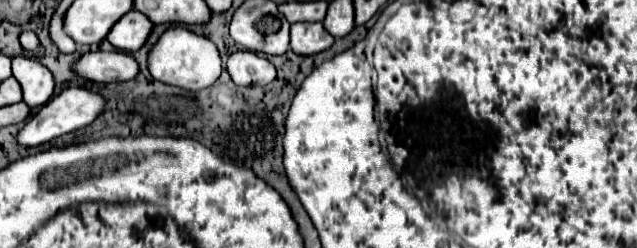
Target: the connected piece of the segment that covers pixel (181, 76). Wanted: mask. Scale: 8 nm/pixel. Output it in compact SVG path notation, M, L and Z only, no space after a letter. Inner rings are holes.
M174 24L150 48L148 70L150 70L152 78L158 82L196 92L196 90L202 90L202 88L214 84L222 72L222 66L220 66L218 48L210 38L198 36L198 34L190 32L188 28Z

